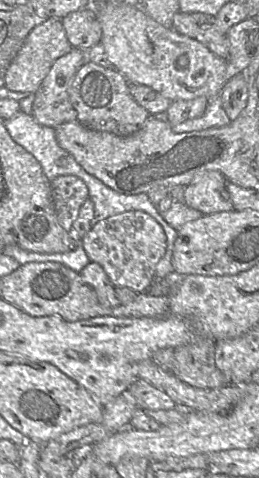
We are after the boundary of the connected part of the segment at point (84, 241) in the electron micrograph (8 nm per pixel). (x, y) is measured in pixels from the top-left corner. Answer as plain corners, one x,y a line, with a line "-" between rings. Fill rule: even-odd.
140,210
126,211
96,222
79,242
90,261
103,267
115,287
128,287
137,293
147,292
154,283
156,265
167,248
162,226

